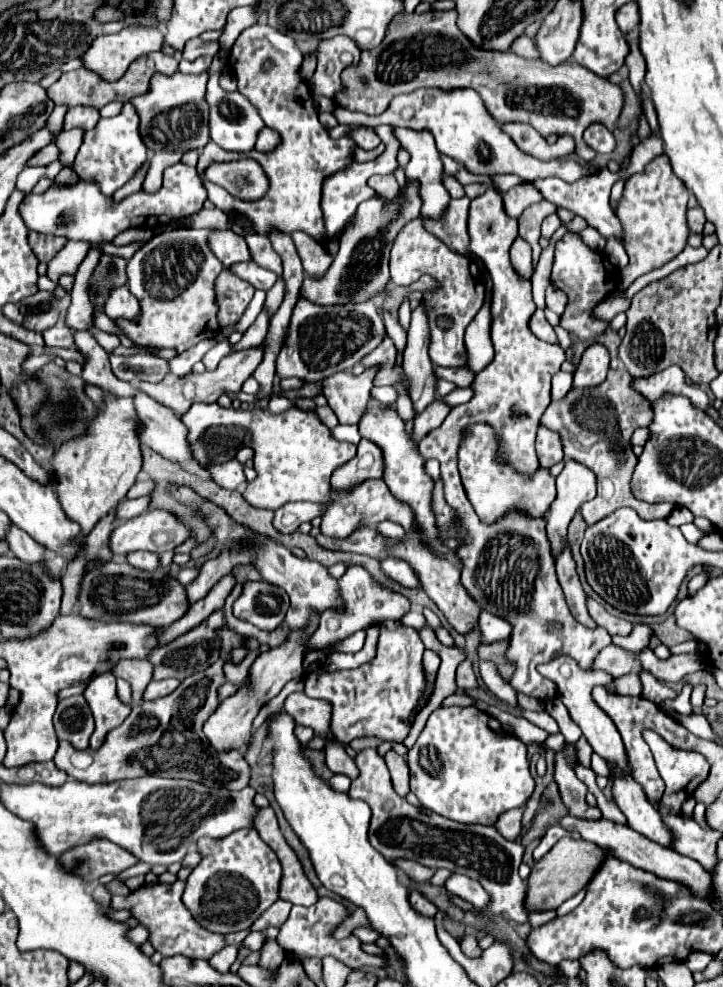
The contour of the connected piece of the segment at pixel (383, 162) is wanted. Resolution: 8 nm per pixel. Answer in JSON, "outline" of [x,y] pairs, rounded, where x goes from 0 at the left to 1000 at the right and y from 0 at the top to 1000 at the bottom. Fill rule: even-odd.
{"outline":[[[523,128],[520,134],[526,136],[526,142],[531,144],[531,154],[520,160],[503,165],[488,165],[479,170],[473,170],[473,174],[462,174],[456,180],[448,182],[445,186],[445,217],[448,217],[448,227],[451,230],[451,235],[455,241],[458,241],[492,215],[495,207],[503,205],[503,203],[512,203],[515,199],[520,199],[520,195],[506,186],[506,182],[517,176],[542,176],[545,170],[550,168],[548,164],[548,156],[553,152],[553,144],[550,140],[545,138],[545,132],[542,128]]]}

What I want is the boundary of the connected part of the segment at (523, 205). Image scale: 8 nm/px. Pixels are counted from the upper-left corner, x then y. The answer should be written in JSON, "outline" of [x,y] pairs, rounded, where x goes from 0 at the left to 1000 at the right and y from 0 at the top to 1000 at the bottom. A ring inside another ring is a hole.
{"outline":[[[736,184],[716,186],[705,195],[697,197],[700,215],[703,215],[703,219],[711,219],[711,221],[716,221],[730,209],[736,209],[736,207],[741,207],[747,203],[750,203],[750,197]]]}

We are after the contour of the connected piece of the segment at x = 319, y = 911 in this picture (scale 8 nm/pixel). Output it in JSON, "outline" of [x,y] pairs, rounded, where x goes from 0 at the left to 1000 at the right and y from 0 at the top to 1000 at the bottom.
{"outline":[[[448,908],[448,910],[443,910],[434,918],[426,918],[426,920],[420,920],[420,918],[407,918],[404,924],[401,924],[401,930],[387,938],[387,944],[385,944],[385,950],[382,950],[382,952],[385,952],[385,956],[390,958],[390,963],[396,965],[396,969],[398,969],[398,971],[407,971],[407,973],[412,973],[412,975],[420,975],[420,973],[426,973],[426,971],[462,969],[462,971],[473,973],[479,979],[484,979],[487,983],[501,983],[501,981],[506,981],[506,979],[534,981],[537,975],[534,975],[531,971],[526,971],[526,969],[512,969],[512,967],[506,967],[506,965],[501,963],[501,954],[498,954],[490,946],[484,946],[484,948],[479,948],[479,950],[473,950],[473,952],[465,952],[465,950],[459,948],[462,942],[465,942],[479,930],[484,930],[484,928],[487,928],[487,924],[484,924],[476,916],[470,916],[470,914]]]}

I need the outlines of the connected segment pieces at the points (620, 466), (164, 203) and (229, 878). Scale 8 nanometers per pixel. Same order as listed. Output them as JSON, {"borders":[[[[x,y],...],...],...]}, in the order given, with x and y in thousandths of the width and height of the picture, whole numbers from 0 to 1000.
{"borders":[[[[844,375],[838,387],[822,393],[791,395],[780,405],[763,407],[750,424],[750,430],[775,440],[780,460],[786,464],[802,466],[816,476],[822,476],[827,486],[827,501],[822,507],[805,511],[805,523],[811,531],[824,531],[835,523],[846,521],[860,513],[871,513],[891,527],[921,525],[932,511],[896,511],[880,507],[871,501],[871,478],[877,476],[880,462],[871,456],[871,440],[877,434],[893,432],[899,428],[899,407],[888,403],[877,393],[871,393],[871,379],[866,375]]],[[[252,164],[235,168],[227,172],[227,186],[216,197],[188,195],[183,199],[174,199],[169,205],[155,207],[152,201],[141,199],[136,195],[133,186],[108,184],[102,188],[77,188],[72,186],[61,197],[39,197],[33,199],[25,215],[36,227],[39,233],[58,235],[58,237],[75,237],[75,239],[91,239],[94,243],[116,243],[124,247],[133,245],[155,245],[160,237],[166,237],[174,231],[202,229],[230,229],[246,223],[257,223],[266,217],[279,213],[279,207],[285,205],[288,195],[285,188],[271,174],[271,170],[254,168]]],[[[332,839],[313,849],[277,849],[274,859],[279,863],[277,875],[263,883],[257,892],[257,900],[252,906],[254,918],[266,924],[268,932],[299,946],[315,946],[324,942],[343,942],[349,934],[385,912],[387,904],[387,892],[390,892],[390,875],[379,861],[360,849],[357,841],[351,839]]]]}

